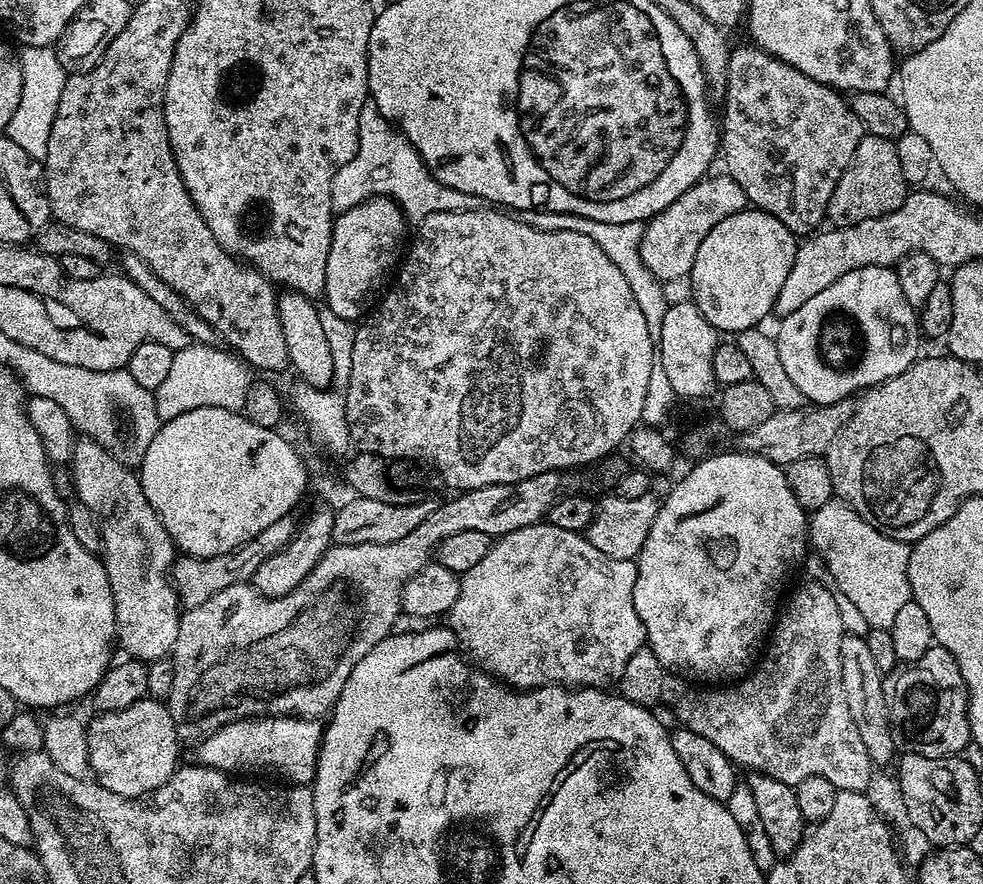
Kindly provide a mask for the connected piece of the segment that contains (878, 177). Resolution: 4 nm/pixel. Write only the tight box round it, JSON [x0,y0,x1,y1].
[827,134,909,228]

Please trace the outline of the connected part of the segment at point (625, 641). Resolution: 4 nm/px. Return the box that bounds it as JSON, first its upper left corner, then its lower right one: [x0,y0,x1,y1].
[446,522,646,690]

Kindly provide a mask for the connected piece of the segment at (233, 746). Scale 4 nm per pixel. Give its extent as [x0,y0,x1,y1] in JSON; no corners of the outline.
[195,716,322,786]

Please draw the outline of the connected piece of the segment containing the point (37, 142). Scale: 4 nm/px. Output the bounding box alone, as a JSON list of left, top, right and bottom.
[4,46,68,162]

